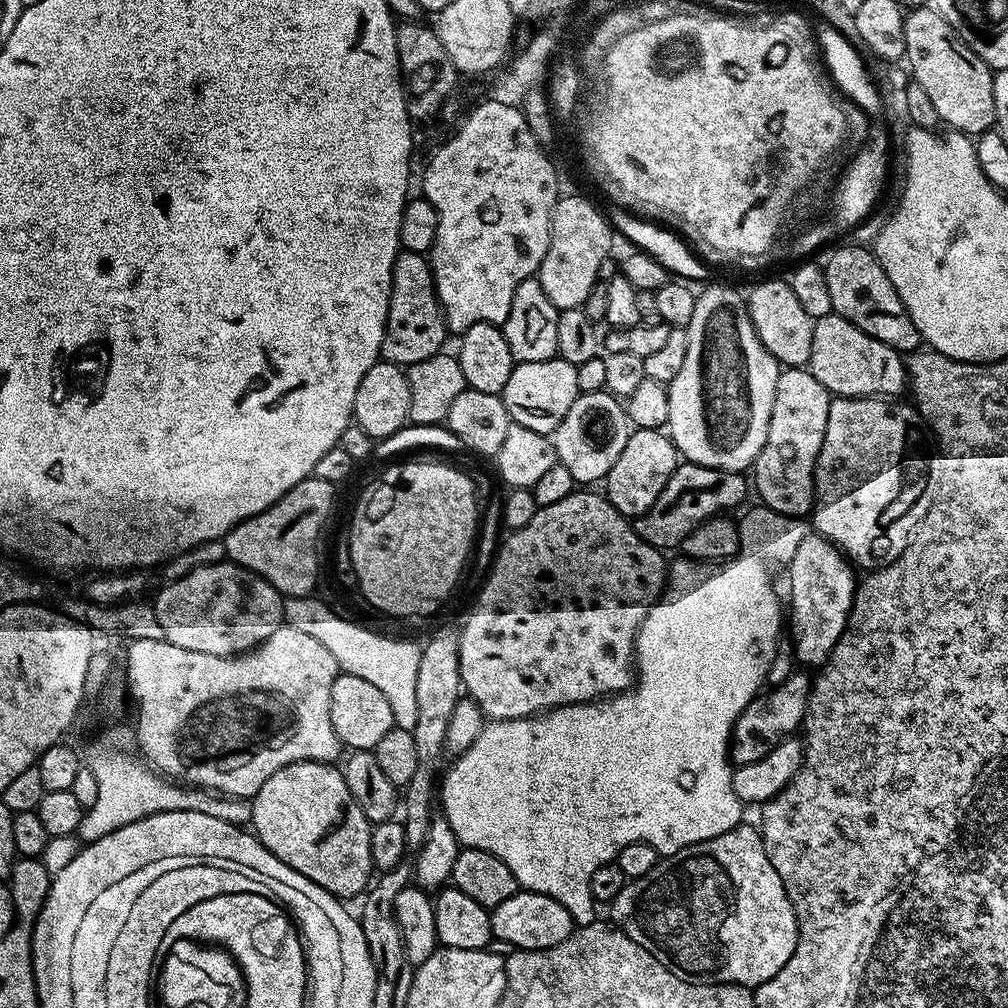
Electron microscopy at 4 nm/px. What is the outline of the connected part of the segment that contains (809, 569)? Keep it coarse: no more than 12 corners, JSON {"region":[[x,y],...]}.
{"region":[[825,536],[796,540],[792,655],[816,670],[844,633],[858,576]]}

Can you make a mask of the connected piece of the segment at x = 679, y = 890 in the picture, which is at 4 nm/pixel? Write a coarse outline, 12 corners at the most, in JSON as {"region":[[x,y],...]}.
{"region":[[759,827],[657,859],[615,927],[685,978],[755,989],[794,954]]}

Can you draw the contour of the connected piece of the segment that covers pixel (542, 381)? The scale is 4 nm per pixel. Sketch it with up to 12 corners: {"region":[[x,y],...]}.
{"region":[[517,363],[502,399],[513,424],[548,436],[581,390],[577,365]]}

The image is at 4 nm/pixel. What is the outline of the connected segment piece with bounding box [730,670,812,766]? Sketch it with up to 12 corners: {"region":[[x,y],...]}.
{"region":[[793,670],[732,728],[733,765],[766,758],[804,723],[812,680]]}

